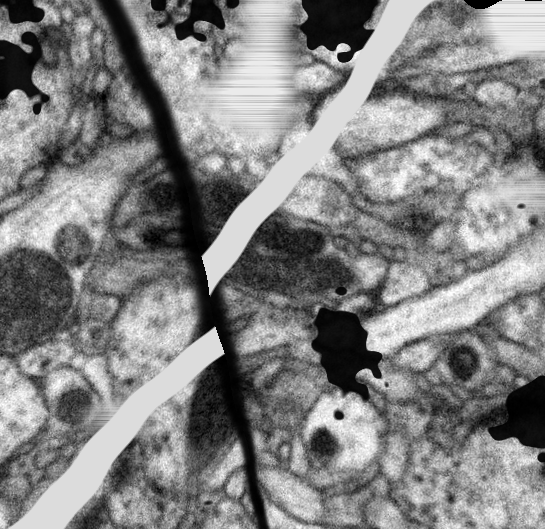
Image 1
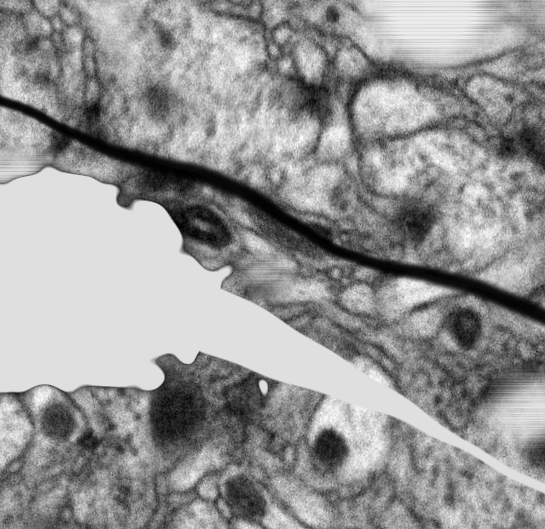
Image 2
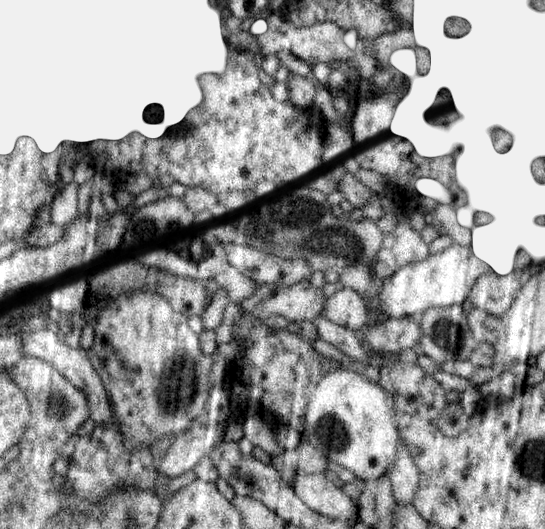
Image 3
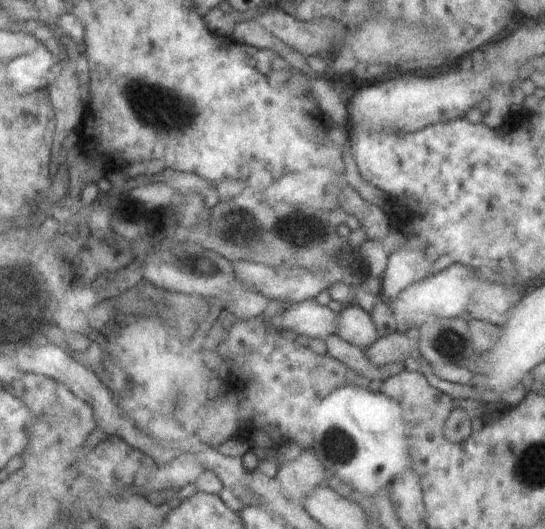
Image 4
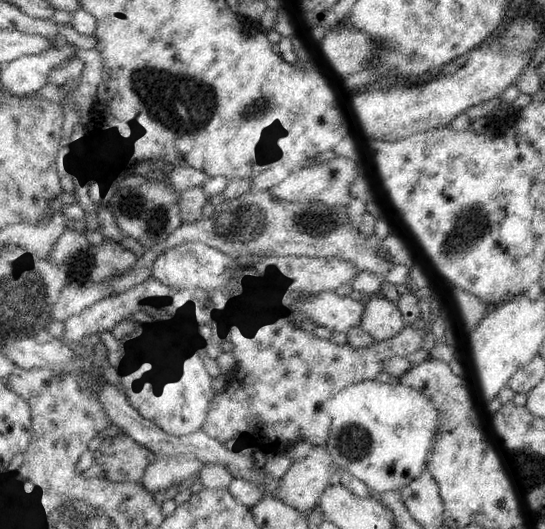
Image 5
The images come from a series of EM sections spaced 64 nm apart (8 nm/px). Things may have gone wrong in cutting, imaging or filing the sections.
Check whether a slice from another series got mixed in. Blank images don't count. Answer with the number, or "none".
none

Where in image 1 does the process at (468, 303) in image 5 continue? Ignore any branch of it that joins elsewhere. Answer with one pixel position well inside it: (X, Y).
(520, 322)

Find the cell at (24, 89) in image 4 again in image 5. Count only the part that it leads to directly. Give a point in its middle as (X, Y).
(27, 75)

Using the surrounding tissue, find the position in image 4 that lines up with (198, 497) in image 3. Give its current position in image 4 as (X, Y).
(203, 509)

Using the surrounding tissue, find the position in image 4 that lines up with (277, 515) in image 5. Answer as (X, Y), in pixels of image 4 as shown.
(266, 520)

